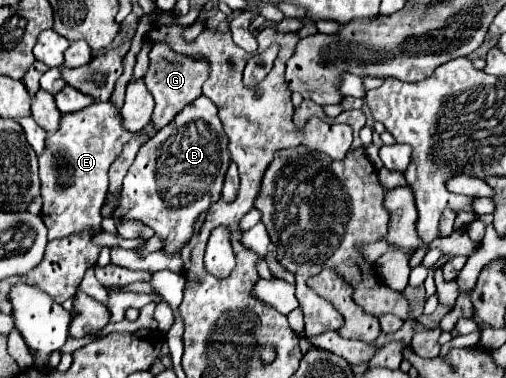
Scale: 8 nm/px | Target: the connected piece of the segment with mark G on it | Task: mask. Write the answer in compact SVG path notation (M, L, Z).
M154 44L148 58L150 58L150 66L148 66L148 72L144 74L144 84L156 104L150 124L158 132L174 120L174 116L180 112L180 108L184 108L186 104L190 104L192 100L196 100L202 94L202 84L208 78L208 64L204 64L204 62L200 64L192 58L182 58L164 44Z

